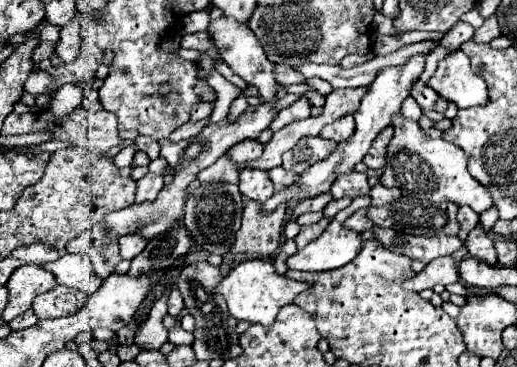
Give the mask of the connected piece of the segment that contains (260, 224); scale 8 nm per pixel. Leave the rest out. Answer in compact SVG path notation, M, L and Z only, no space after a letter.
M247 202L243 210L243 224L235 234L231 252L235 254L259 254L261 258L273 258L281 246L281 230L287 206L279 206L271 216L259 212L261 204Z

